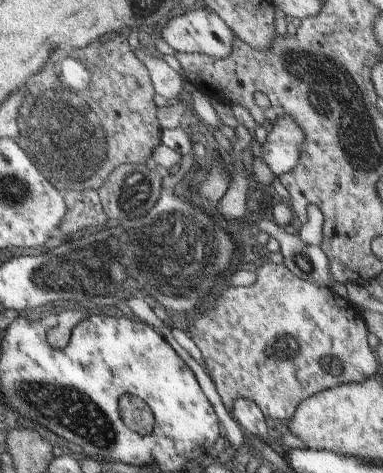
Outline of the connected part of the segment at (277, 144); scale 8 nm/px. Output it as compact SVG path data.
M282 116L274 122L266 141L260 145L262 154L256 157L262 158L264 164L279 177L300 163L304 138L306 134L294 118Z

